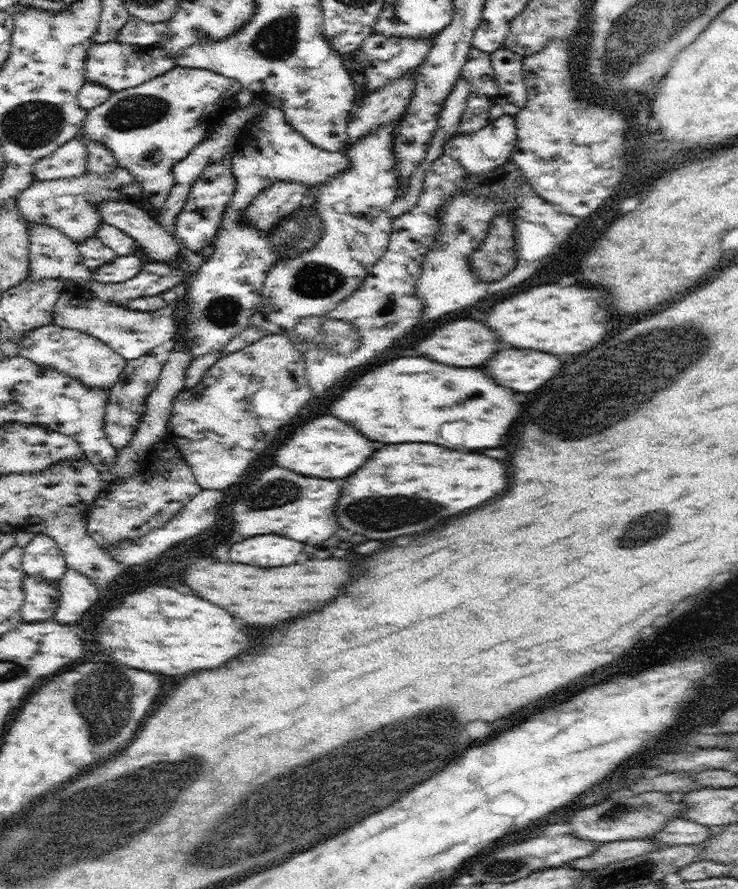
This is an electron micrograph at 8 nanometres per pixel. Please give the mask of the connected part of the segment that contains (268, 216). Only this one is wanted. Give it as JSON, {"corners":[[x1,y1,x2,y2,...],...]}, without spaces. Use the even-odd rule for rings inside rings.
{"corners":[[279,180,253,198,253,202,243,210,243,222,269,232,279,220,293,214,303,204,307,192,309,186,305,184]]}

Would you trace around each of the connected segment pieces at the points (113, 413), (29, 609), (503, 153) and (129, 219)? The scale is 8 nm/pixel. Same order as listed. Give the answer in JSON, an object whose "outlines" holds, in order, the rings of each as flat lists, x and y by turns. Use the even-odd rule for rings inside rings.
{"outlines":[[[165,342,159,348,145,354,143,358,129,360,127,370,123,372,123,378,119,378,119,382,113,386,109,406,107,406,107,436,111,438,111,444,117,448,117,452,127,450,131,446,135,434,143,426,143,418,149,412,149,398,151,398,151,394,157,392,159,376,169,358,171,346,173,346,173,342]],[[27,576,25,592,27,592,27,606,23,606,23,618,27,624,39,624,55,618,61,600,59,584]],[[505,112,503,116,499,116,497,120,491,120,489,124,485,124,481,130,473,132,473,134,455,134,453,138,449,138,445,142,445,154,455,158,455,162,465,170,465,174,489,174,493,168,505,166,505,162,511,162,511,152,513,146,517,142,517,130,515,130,515,116]],[[117,200,103,202,99,210,103,214,105,224,117,226,133,240,137,240,137,244,149,254,153,262,177,264,181,260,179,246,175,244,173,234,155,220,153,212,147,212,137,204]]]}

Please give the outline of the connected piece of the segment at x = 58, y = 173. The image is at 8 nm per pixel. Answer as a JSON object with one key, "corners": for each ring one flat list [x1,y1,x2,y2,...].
{"corners":[[71,140,61,146,55,154,39,160,35,164,35,182,63,180,63,178,83,178,89,172,89,146,85,140]]}

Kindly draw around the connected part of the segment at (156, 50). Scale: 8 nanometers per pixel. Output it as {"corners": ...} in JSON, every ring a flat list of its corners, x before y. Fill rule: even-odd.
{"corners":[[125,42,95,44,89,50,89,60,87,60,89,80,87,82,97,82,97,84,113,90,113,94,119,94,123,90,143,86,145,82,151,82,153,78,159,78,173,68,175,68,175,62,173,62,171,54,167,54,159,46,139,46,139,44,125,44]]}

